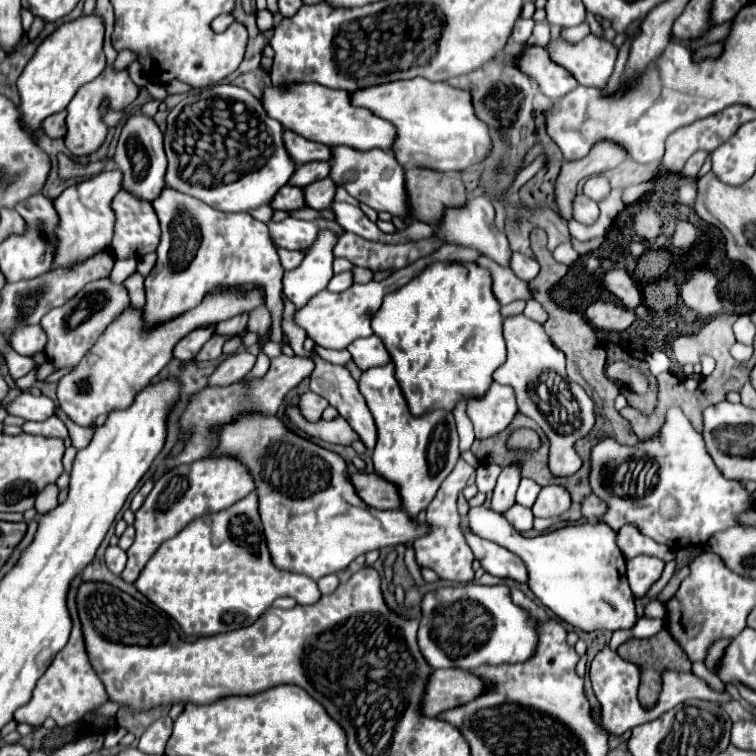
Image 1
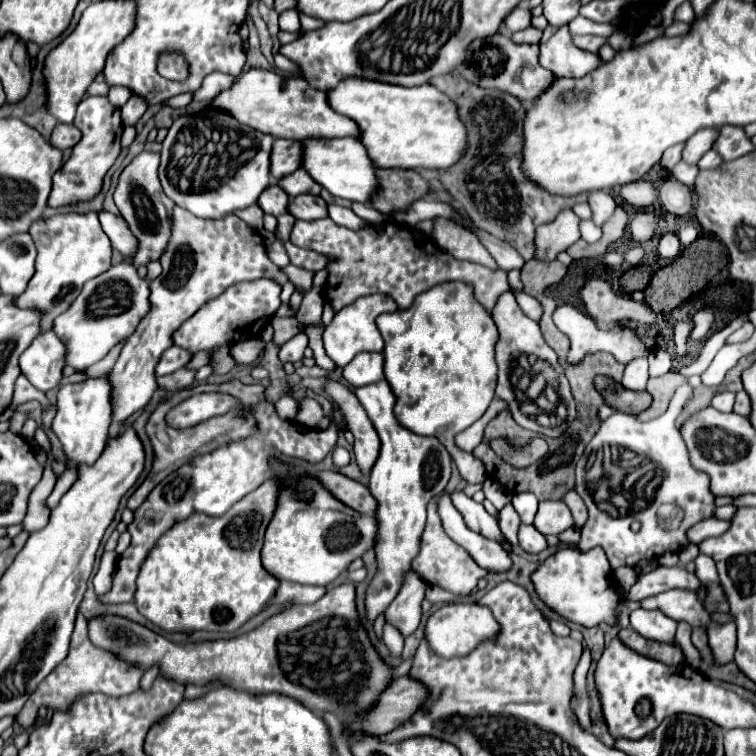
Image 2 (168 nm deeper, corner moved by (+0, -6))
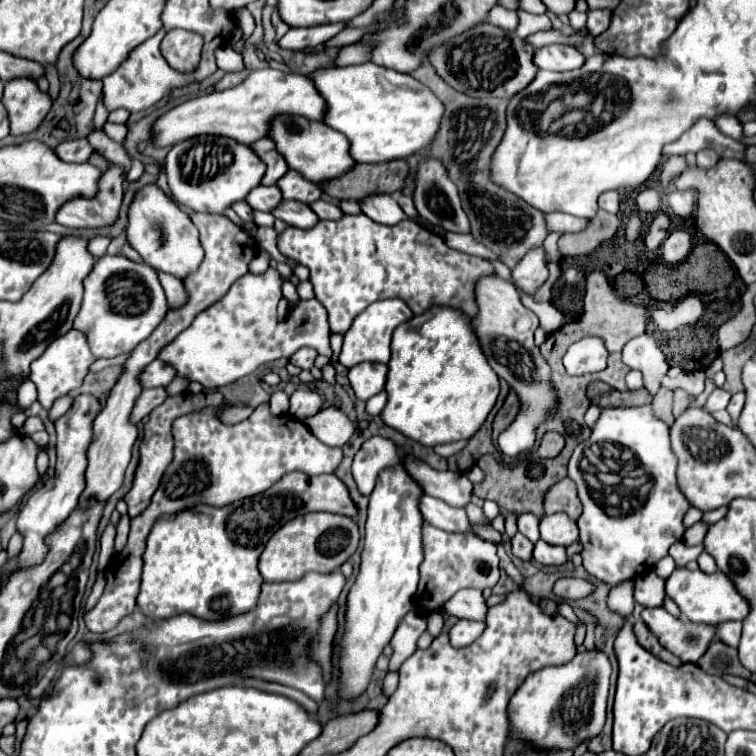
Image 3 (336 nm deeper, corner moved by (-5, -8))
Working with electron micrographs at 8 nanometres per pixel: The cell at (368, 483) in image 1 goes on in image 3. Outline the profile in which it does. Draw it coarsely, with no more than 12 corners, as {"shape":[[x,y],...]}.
{"shape":[[289,472],[223,508],[161,516],[137,608],[211,622],[257,608],[285,522],[359,516],[335,474]]}

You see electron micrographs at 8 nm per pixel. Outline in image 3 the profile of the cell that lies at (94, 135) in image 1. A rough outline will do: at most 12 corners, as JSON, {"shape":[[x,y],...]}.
{"shape":[[109,162],[97,196],[57,212],[67,228],[113,224],[123,198],[123,166]]}

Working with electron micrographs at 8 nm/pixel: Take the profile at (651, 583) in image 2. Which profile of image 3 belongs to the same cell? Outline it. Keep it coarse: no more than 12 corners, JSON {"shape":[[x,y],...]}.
{"shape":[[675,568],[667,596],[693,622],[743,620],[747,600],[721,574]]}

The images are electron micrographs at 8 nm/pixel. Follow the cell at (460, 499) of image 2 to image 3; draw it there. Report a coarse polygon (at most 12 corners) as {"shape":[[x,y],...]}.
{"shape":[[407,456],[409,474],[429,496],[471,504],[473,484],[461,472],[439,472]]}

